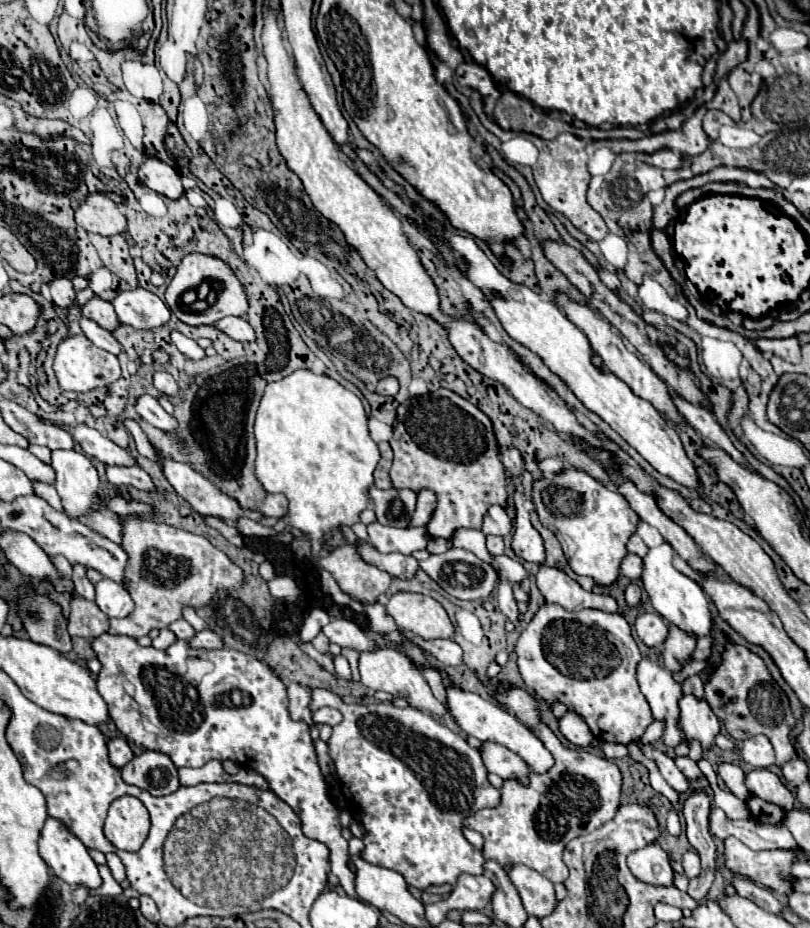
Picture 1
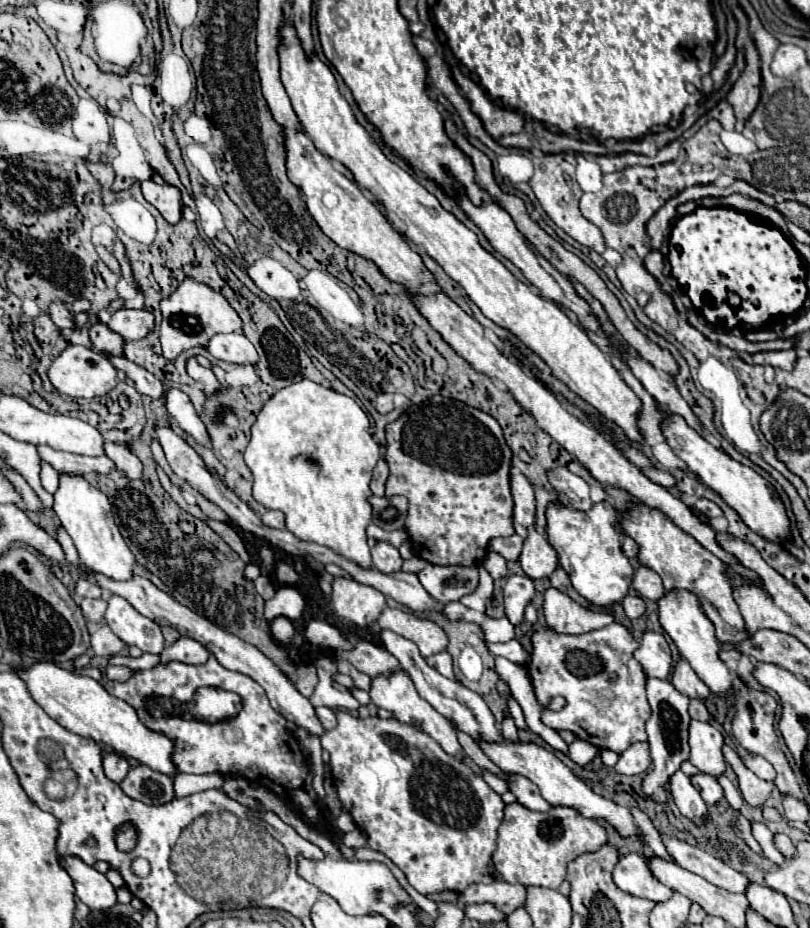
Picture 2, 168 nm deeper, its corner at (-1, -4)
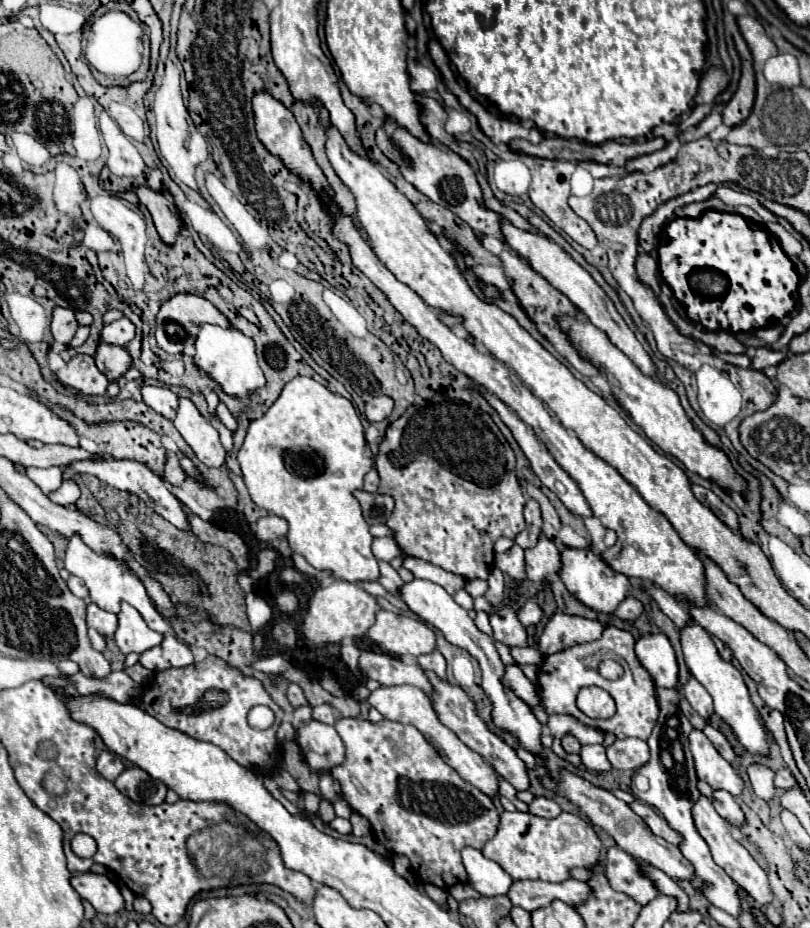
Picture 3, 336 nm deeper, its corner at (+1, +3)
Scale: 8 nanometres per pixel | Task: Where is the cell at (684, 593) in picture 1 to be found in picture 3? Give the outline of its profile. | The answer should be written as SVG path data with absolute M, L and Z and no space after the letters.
M690 623L688 627L680 629L680 641L682 641L682 649L684 649L684 659L686 665L690 669L690 673L706 687L706 691L712 695L714 699L714 711L716 715L730 725L730 729L734 731L738 743L752 755L760 755L760 757L768 757L770 755L770 745L766 741L766 727L760 719L758 709L754 707L748 687L742 679L742 673L732 665L726 663L724 659L720 659L712 637L696 623Z

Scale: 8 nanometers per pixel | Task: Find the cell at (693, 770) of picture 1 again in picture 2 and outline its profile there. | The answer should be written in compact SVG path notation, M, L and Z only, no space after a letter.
M700 772L700 774L694 774L690 778L690 782L700 790L700 794L702 794L702 798L704 798L706 804L714 804L714 802L718 802L724 796L722 794L722 788L718 786L718 782L712 776L706 776L706 774Z

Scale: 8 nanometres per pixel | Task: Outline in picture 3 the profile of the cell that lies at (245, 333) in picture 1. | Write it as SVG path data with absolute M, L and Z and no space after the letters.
M202 325L194 345L196 345L194 365L200 371L204 371L210 379L214 379L222 393L238 397L238 399L248 399L256 389L266 385L264 373L258 365L256 345L250 337L246 337L238 329L234 329L234 327L222 329L216 325Z

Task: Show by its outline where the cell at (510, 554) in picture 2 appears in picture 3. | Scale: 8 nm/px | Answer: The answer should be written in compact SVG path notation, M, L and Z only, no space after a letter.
M512 547L506 553L496 555L494 565L504 571L506 575L510 575L514 581L524 581L526 579L526 571L524 571L524 549L522 547Z

